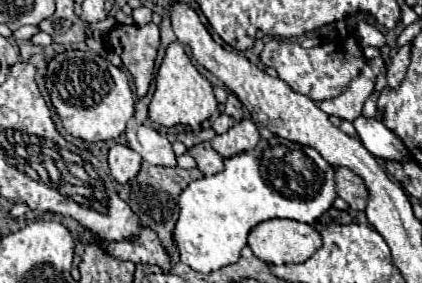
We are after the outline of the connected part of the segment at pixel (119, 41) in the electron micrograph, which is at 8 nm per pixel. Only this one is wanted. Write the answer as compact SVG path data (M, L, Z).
M154 22L146 26L116 26L107 34L106 40L134 76L136 94L142 98L152 82L154 60L160 44L158 26Z

